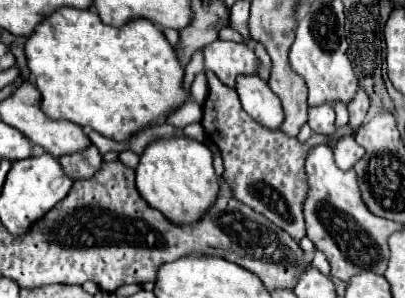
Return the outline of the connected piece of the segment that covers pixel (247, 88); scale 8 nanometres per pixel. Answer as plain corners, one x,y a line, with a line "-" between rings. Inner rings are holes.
257,74
237,76
235,90
239,94
243,110
253,116
259,124
269,130
277,130
283,122
283,108
279,98
271,92
267,82
263,82

